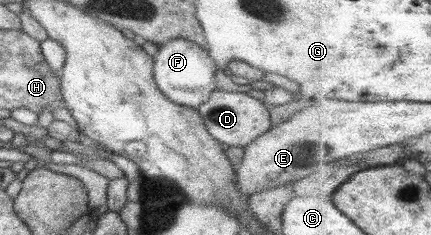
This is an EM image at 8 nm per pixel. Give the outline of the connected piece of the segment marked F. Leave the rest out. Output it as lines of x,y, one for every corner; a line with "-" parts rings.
170,39
167,43
157,45
157,53
153,60
152,74
157,89
161,94
179,106
197,110
209,99
215,89
216,63
202,47
186,39

